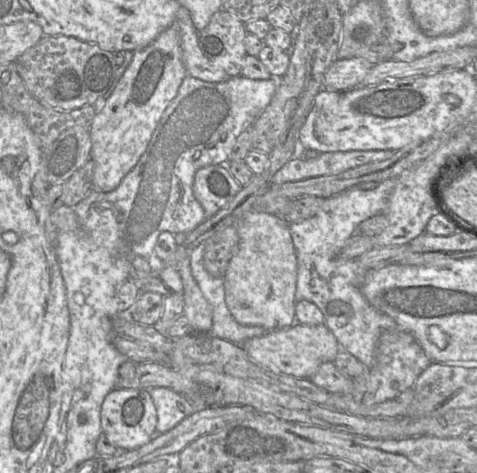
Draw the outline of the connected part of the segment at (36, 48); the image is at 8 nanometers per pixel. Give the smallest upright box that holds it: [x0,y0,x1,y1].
[14,35,117,110]

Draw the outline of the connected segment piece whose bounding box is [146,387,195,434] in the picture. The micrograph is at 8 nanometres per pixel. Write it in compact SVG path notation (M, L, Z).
M156 387L146 390L149 391L157 410L156 434L171 430L195 412L185 397L169 388Z

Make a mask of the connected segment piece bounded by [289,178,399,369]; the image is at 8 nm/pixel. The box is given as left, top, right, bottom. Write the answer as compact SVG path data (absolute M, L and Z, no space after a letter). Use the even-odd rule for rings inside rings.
M391 178L381 182L371 190L351 188L341 194L325 199L315 216L289 224L298 265L295 301L306 300L314 303L322 312L324 325L333 333L340 348L353 355L369 369L375 363L376 346L381 334L399 327L393 319L372 307L363 296L361 286L369 271L366 271L358 260L343 259L339 256L339 253L347 240L354 235L360 223L382 213L387 208L389 199L396 187L396 182L396 178Z

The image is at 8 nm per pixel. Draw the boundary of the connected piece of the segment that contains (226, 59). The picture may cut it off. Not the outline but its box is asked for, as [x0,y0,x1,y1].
[198,9,247,77]

